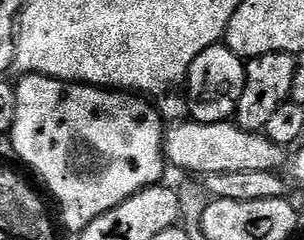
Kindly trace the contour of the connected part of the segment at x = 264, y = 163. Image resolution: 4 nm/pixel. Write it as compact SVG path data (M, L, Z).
M191 120L177 121L164 135L164 157L180 170L203 176L214 172L279 171L286 162L285 147L274 144L263 132L244 130L231 121L202 124Z

